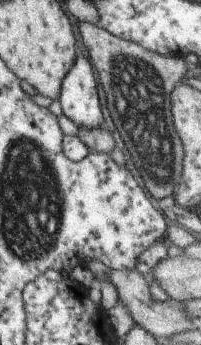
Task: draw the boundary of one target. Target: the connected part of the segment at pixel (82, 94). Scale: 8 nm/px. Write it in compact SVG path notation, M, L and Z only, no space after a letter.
M80 55L64 77L58 96L63 114L78 127L103 127L104 116L98 97L98 79L89 58Z

